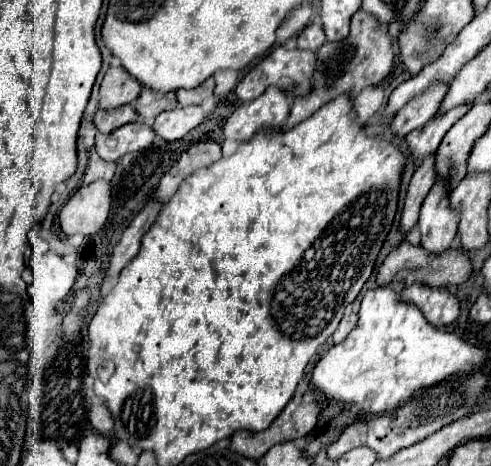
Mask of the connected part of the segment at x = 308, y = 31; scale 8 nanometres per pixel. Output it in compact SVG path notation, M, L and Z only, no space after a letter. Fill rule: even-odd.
M314 21L314 23L306 25L306 27L300 31L300 35L298 35L298 47L300 47L300 49L318 51L324 41L326 41L326 37L324 37L324 27L322 27L320 21Z

